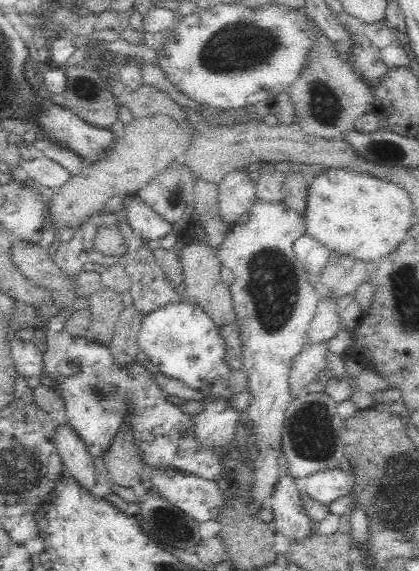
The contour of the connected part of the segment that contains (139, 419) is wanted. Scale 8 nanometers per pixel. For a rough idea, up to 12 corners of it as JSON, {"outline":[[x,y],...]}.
{"outline":[[44,326],[46,380],[93,457],[123,422],[147,465],[229,478],[143,364]]}

